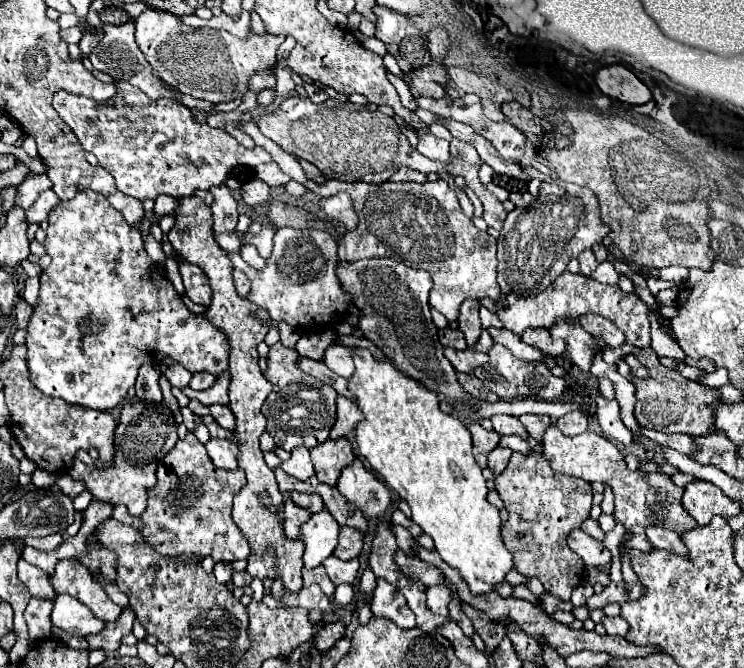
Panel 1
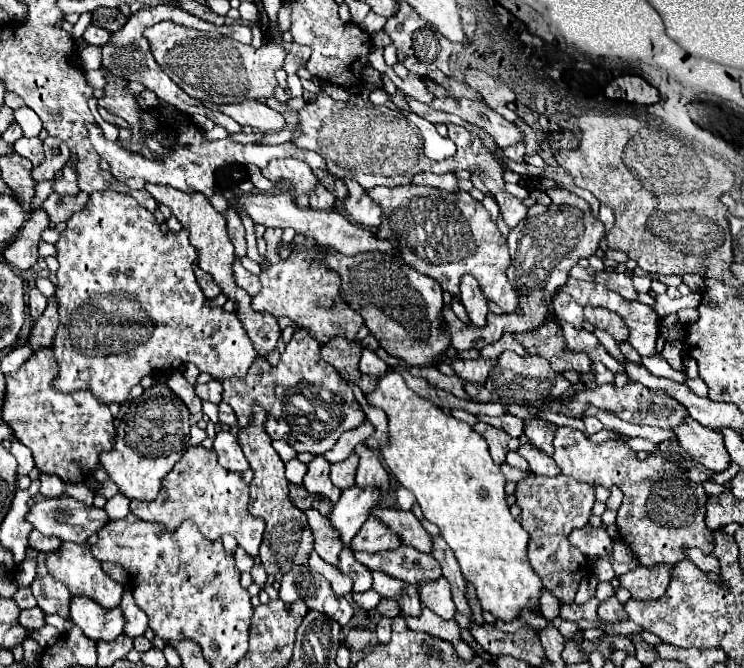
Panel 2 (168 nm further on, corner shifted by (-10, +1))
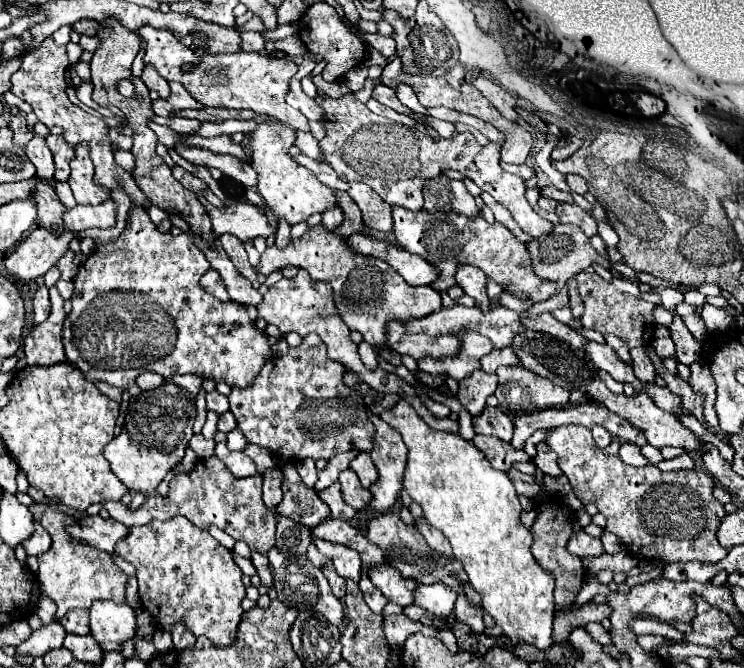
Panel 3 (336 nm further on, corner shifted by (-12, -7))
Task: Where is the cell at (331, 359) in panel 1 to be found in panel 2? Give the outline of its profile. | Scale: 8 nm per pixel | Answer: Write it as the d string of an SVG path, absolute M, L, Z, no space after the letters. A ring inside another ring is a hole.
M362 351L362 357L360 357L360 371L366 373L366 375L372 375L372 377L378 377L382 375L382 371L386 371L388 365L374 353L374 351Z

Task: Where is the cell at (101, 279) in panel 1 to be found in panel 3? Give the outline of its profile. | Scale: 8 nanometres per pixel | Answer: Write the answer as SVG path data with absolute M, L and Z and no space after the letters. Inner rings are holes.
M136 207L130 215L130 225L126 225L126 229L122 231L122 235L116 241L110 241L106 245L96 245L98 249L94 249L94 253L78 267L78 275L74 277L74 297L72 297L72 313L66 317L64 321L64 329L62 329L62 341L64 341L64 349L66 349L66 357L72 365L76 365L84 377L88 381L106 381L110 385L120 387L122 391L128 389L130 385L134 385L134 379L144 373L144 371L152 371L162 375L164 379L170 379L174 375L182 375L182 373L198 373L204 375L206 379L212 377L216 381L224 381L230 387L248 387L248 383L252 383L252 379L256 379L256 375L260 373L262 365L268 361L268 357L272 355L270 345L268 345L268 337L264 331L260 331L254 321L248 317L246 307L244 305L236 305L232 301L222 303L216 297L208 295L202 287L200 287L200 277L210 269L208 259L204 259L204 253L198 247L192 247L192 235L188 233L180 233L178 237L174 237L172 233L160 233L156 229L156 225L150 221L148 213L142 207Z

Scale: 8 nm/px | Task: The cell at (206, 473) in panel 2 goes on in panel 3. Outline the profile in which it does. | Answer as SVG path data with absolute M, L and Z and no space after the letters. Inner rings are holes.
M216 457L200 459L192 473L172 479L168 501L158 495L150 495L148 501L138 509L128 509L119 501L104 501L102 504L113 519L122 521L128 527L146 525L154 519L172 519L172 515L184 515L200 529L206 529L208 525L224 529L236 541L246 541L248 547L258 553L268 553L276 545L276 517L274 511L262 501L262 477L252 475L238 479Z

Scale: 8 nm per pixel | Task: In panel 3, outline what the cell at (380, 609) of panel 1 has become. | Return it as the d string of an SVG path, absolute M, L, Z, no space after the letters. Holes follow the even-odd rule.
M382 563L376 565L368 571L370 581L374 583L374 587L378 587L384 597L392 603L398 603L402 607L412 605L412 591L416 589L416 581L414 579L404 579L396 567Z

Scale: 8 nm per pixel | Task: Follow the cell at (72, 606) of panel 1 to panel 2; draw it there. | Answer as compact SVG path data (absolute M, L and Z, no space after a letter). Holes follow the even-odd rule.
M72 597L70 619L94 641L114 641L124 631L124 617L118 607L114 611L106 611L86 597Z

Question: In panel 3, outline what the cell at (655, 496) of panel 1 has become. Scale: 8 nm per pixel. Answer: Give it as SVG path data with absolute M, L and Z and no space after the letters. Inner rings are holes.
M562 425L550 429L546 445L558 453L558 465L568 477L576 497L582 503L594 503L608 519L606 529L620 537L638 559L664 559L668 563L700 561L718 563L726 557L716 539L716 531L726 515L720 501L714 499L714 477L706 471L670 471L664 473L652 465L630 467L618 455L602 453L590 429L580 425Z

